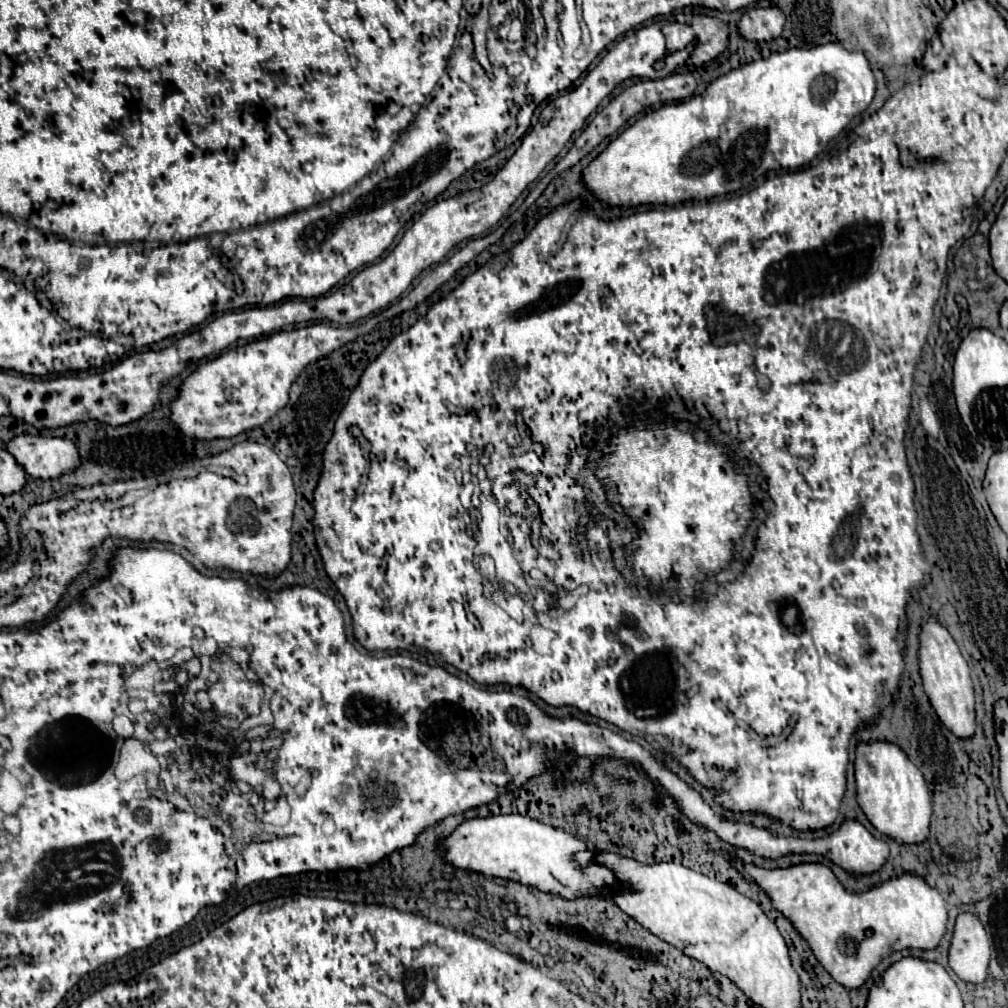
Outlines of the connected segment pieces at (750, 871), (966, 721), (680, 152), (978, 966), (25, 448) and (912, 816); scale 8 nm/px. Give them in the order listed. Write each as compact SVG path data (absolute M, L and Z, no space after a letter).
M740 858L734 860L734 868L748 880L758 884L766 896L772 900L772 906L788 916L792 924L796 924L796 932L808 940L814 956L824 966L824 970L842 986L858 988L870 976L872 968L890 952L906 950L906 948L936 948L940 938L946 932L948 910L946 900L940 896L936 888L932 888L922 876L902 874L890 880L880 882L862 892L846 890L834 872L820 862L800 862L788 868L758 868L754 864L744 864Z
M928 616L926 622L920 628L920 650L918 650L918 664L920 664L920 676L924 684L924 692L930 698L932 708L936 710L938 718L944 722L946 728L950 728L956 736L966 738L974 734L974 688L970 680L970 668L966 660L962 658L954 638L950 632L936 620L936 616Z
M836 42L810 50L792 48L772 54L770 58L744 64L720 76L708 84L702 96L664 104L636 120L584 168L582 184L610 208L632 208L642 204L672 206L684 200L704 200L738 192L768 170L794 170L812 162L856 114L868 108L874 92L876 80L866 56L862 52L844 50Z
M972 912L958 914L948 950L950 968L962 980L980 984L988 976L988 960L990 944L980 918Z
M24 434L8 444L8 452L16 456L18 464L22 464L32 478L40 480L54 480L80 466L78 446L66 438Z
M858 742L854 758L856 800L876 830L898 842L924 842L930 830L932 802L922 772L894 742Z

